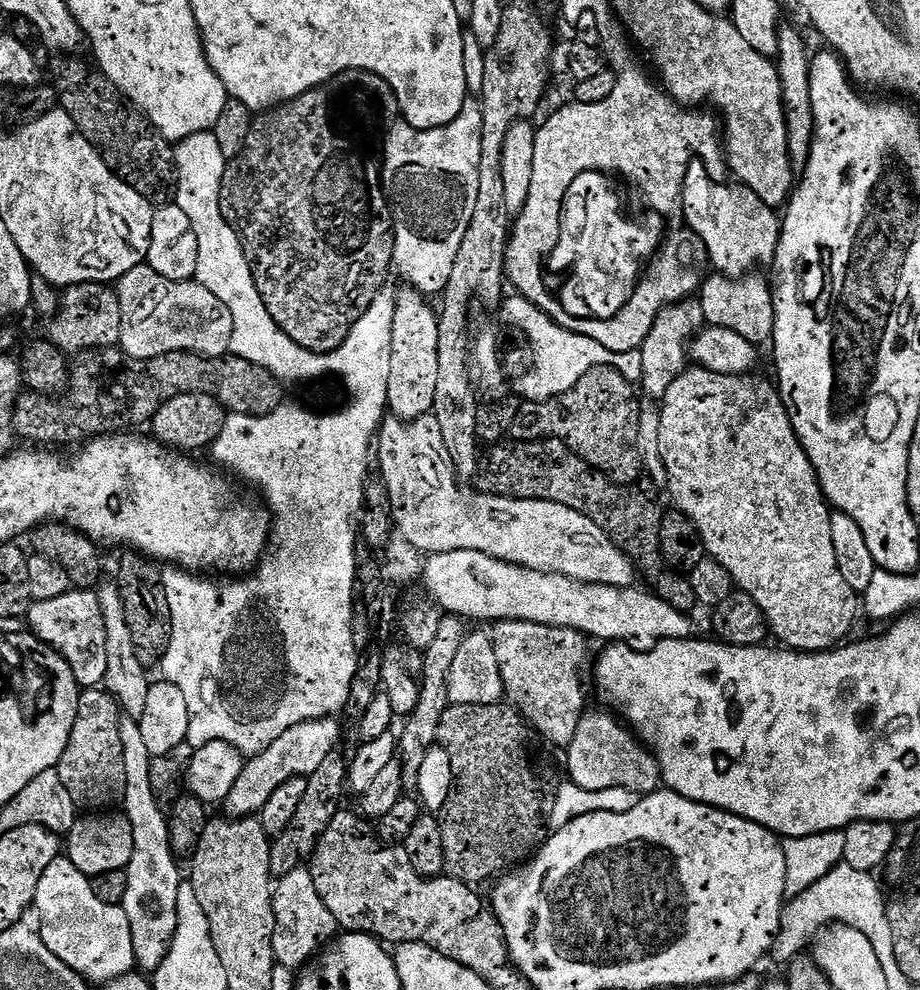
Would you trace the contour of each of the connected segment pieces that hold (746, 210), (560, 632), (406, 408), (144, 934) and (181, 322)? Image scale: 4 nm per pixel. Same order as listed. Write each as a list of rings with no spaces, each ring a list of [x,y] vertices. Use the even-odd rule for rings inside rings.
[[[749,184],[733,185],[729,192],[720,192],[714,196],[714,210],[718,214],[716,232],[702,232],[713,269],[726,275],[745,275],[757,262],[771,263],[776,256],[780,242],[783,221],[779,211],[763,202],[761,196]],[[761,232],[766,232],[762,237]]]
[[[503,620],[498,625],[498,634],[496,633],[498,639],[498,647],[496,653],[500,659],[500,669],[502,670],[502,678],[504,679],[504,690],[507,699],[511,701],[516,708],[519,709],[521,713],[531,723],[536,723],[536,728],[544,736],[550,736],[554,743],[560,744],[560,746],[567,746],[570,741],[578,734],[578,726],[580,725],[580,719],[585,714],[586,709],[589,707],[588,704],[588,680],[590,684],[590,677],[594,672],[594,652],[592,656],[592,648],[588,643],[590,643],[589,637],[585,633],[581,632],[579,628],[563,628],[562,626],[552,626],[550,624],[538,624],[530,623],[528,620]]]
[[[401,291],[396,299],[393,328],[393,369],[388,402],[400,418],[415,418],[433,411],[440,382],[440,318],[416,292]]]
[[[139,730],[127,737],[125,756],[128,764],[129,783],[125,792],[124,807],[130,815],[135,830],[135,852],[126,869],[129,888],[122,899],[128,911],[130,926],[133,927],[136,963],[145,973],[159,973],[167,958],[176,933],[178,906],[182,895],[182,876],[178,868],[178,857],[171,844],[169,817],[163,812],[154,792],[154,772],[152,776],[152,755]]]
[[[146,262],[118,280],[123,351],[137,361],[152,360],[168,352],[197,352],[220,357],[233,347],[234,318],[228,302],[215,288],[199,279],[171,280]]]

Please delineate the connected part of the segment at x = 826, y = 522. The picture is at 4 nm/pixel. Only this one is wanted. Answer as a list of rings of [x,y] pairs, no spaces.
[[[688,366],[663,394],[660,408],[660,434],[668,437],[667,452],[671,452],[669,463],[672,471],[671,479],[674,481],[674,496],[679,507],[687,512],[700,528],[700,533],[704,535],[705,549],[728,568],[733,581],[740,583],[741,580],[744,583],[741,585],[755,593],[766,605],[768,623],[775,631],[777,628],[784,635],[783,643],[792,650],[805,652],[828,650],[849,639],[848,631],[855,626],[856,615],[861,615],[862,600],[858,594],[856,597],[856,592],[852,589],[853,581],[849,579],[841,565],[841,553],[837,551],[835,536],[832,533],[834,512],[828,497],[824,495],[823,488],[820,487],[816,467],[812,465],[812,459],[809,458],[807,450],[794,430],[790,410],[773,381],[771,384],[760,376],[752,375],[756,374],[728,376],[725,372],[712,372],[711,369],[703,366]]]

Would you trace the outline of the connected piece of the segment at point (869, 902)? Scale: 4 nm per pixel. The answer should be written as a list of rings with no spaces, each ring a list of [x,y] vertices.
[[[847,861],[839,863],[824,878],[820,878],[802,894],[785,903],[773,947],[778,950],[779,948],[802,948],[798,950],[804,950],[807,944],[809,947],[810,937],[817,935],[823,927],[833,923],[857,924],[865,932],[870,928],[882,926],[882,932],[888,944],[895,944],[895,933],[886,912],[888,900],[884,898],[874,877],[872,872],[858,870],[856,866],[852,866]]]

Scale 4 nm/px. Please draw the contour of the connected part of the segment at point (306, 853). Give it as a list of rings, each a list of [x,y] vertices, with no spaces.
[[[339,751],[330,753],[326,758],[326,762],[322,762],[322,766],[318,766],[318,770],[314,770],[311,776],[307,777],[304,786],[304,798],[298,814],[288,823],[284,831],[275,837],[272,845],[273,873],[290,872],[308,862],[306,860],[311,861],[319,840],[326,832],[326,828],[330,826],[336,812],[345,803],[343,802],[344,791],[347,793],[350,788],[348,782],[350,764],[347,759],[343,760],[340,755]]]

